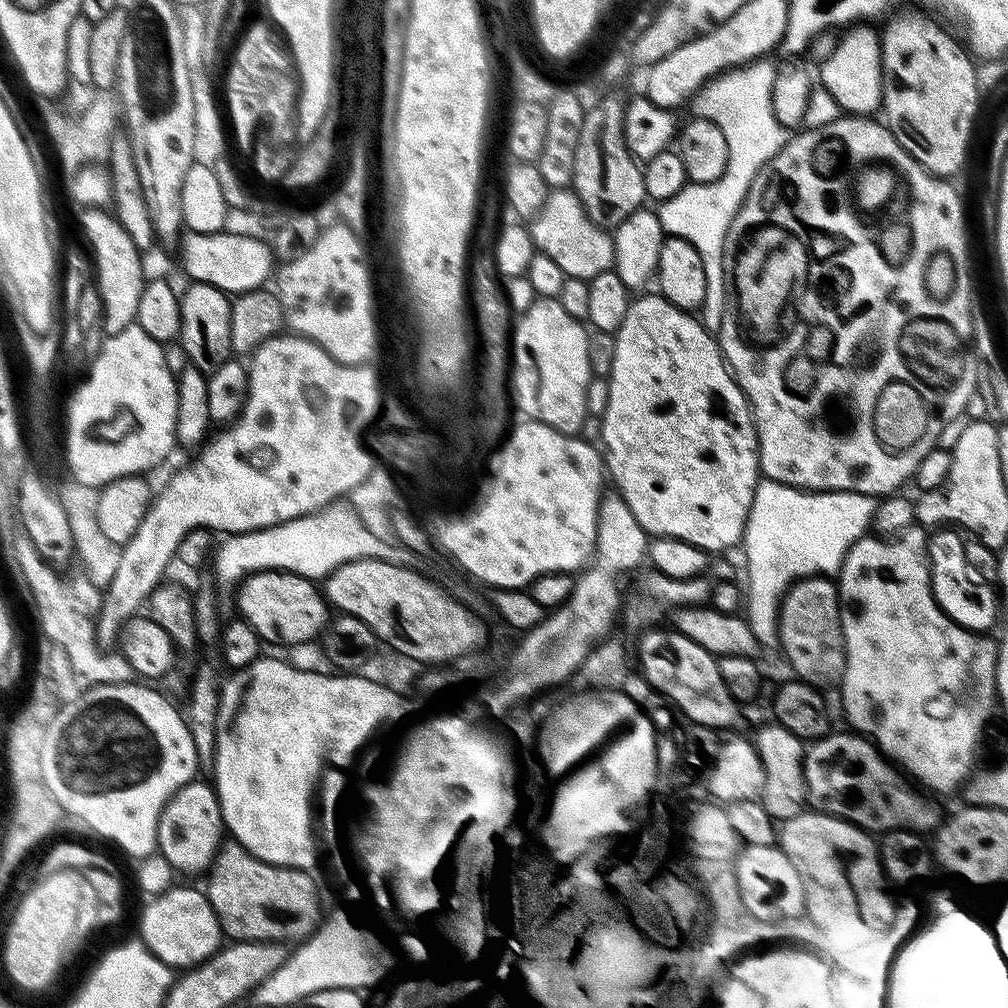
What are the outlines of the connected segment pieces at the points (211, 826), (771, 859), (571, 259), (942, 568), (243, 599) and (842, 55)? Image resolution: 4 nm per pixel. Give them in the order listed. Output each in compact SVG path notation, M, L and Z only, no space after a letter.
M193 778L186 786L179 788L165 802L162 814L156 819L156 846L159 855L164 856L177 873L185 872L188 876L196 876L199 872L200 875L207 873L225 834L224 815L215 787L211 783L203 784L200 778Z
M771 844L745 847L738 863L742 866L742 880L739 882L740 896L743 898L746 910L767 924L779 925L780 920L789 916L796 920L805 915L804 880L800 876L800 868L788 855L783 847Z
M571 187L549 191L546 202L531 221L530 231L535 251L547 252L552 256L558 266L562 266L565 277L589 281L598 274L613 271L613 237L588 217L578 194Z
M940 528L928 545L928 558L931 564L930 579L936 603L952 620L972 631L988 632L998 618L1000 606L997 589L986 582L973 580L968 566L966 546L962 535L954 528Z
M260 571L253 572L251 575L246 575L242 580L240 580L238 587L235 589L236 593L236 608L239 615L247 622L254 631L260 633L261 641L267 642L268 640L272 644L304 644L307 640L315 641L317 637L323 633L324 628L328 624L330 619L330 605L327 600L324 599L323 591L313 581L308 580L306 577L299 576L296 573L290 571Z
M855 25L837 41L832 54L821 61L821 87L835 98L841 111L851 115L873 115L883 105L883 76L881 74L880 37L871 25Z

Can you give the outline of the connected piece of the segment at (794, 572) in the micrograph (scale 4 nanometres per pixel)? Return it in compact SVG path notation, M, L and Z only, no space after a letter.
M767 478L756 485L742 549L748 563L746 619L763 651L780 648L780 602L785 592L805 576L839 573L854 542L871 529L877 503L877 497L861 492L815 492Z

